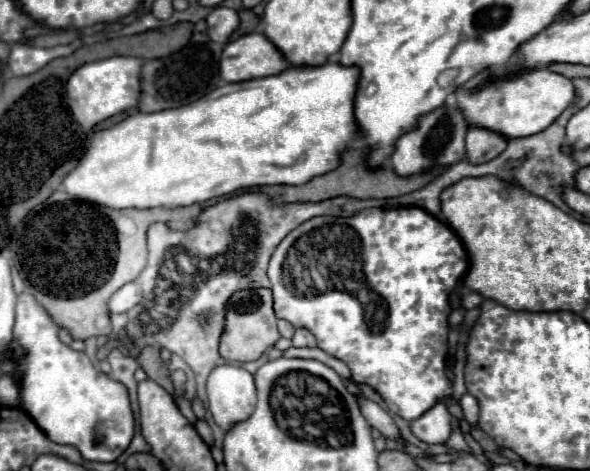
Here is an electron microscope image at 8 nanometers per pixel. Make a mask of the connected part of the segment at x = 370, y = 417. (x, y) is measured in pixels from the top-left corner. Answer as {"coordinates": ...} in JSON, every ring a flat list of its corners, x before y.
{"coordinates":[[358,395,356,401,358,401,360,409,362,409,362,415,366,417,366,421,368,421,372,427,376,427,384,437,396,439,398,443,402,443,396,423,392,421,392,417,390,417,378,403,374,403,374,401,370,401,370,399,362,397,362,395]]}

